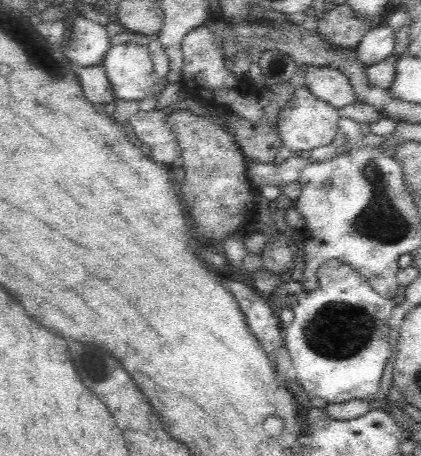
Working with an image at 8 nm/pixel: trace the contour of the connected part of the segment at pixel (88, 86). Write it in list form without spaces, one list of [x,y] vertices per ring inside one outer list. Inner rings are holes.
[[[102,64],[78,68],[78,81],[82,87],[86,100],[92,104],[106,104],[116,101],[112,85],[108,80],[106,70]]]

